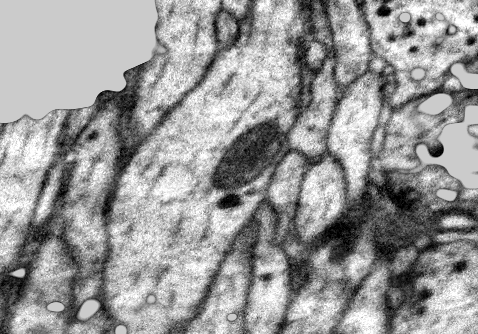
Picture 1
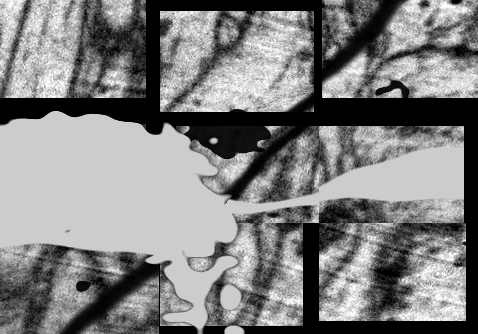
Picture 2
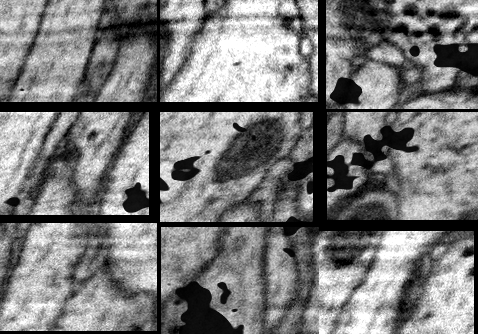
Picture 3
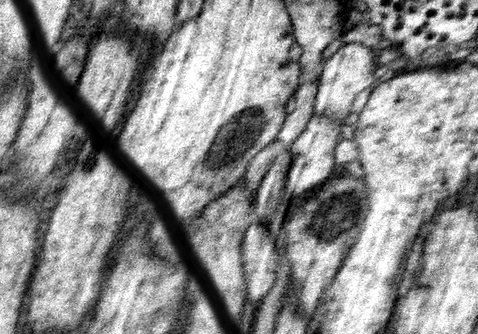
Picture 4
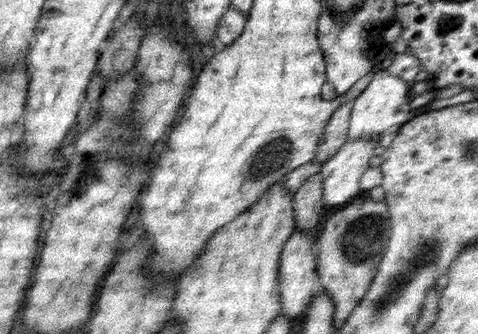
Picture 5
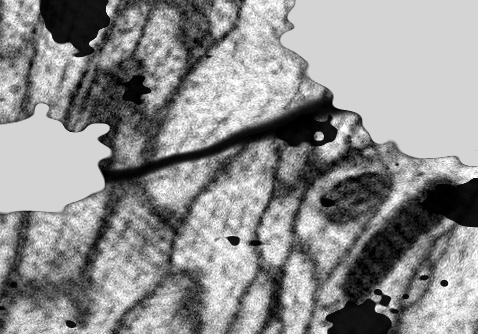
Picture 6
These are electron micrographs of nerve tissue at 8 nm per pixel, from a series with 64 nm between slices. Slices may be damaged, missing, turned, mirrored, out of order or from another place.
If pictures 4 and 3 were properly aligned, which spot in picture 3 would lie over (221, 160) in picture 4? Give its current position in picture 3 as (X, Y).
(237, 165)

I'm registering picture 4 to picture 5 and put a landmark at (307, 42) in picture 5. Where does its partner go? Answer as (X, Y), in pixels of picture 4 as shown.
(274, 4)

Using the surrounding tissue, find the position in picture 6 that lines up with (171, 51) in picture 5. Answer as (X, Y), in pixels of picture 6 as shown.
(162, 51)

